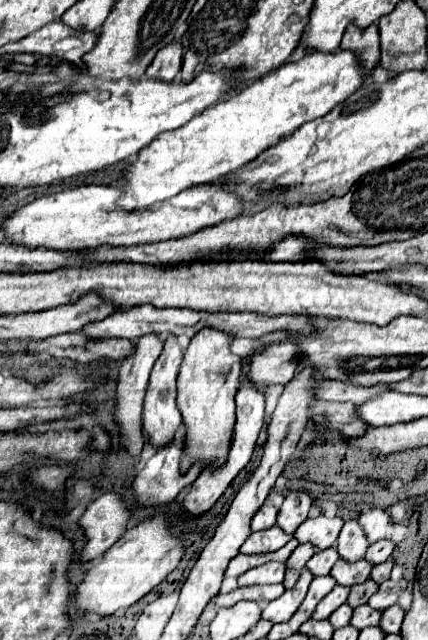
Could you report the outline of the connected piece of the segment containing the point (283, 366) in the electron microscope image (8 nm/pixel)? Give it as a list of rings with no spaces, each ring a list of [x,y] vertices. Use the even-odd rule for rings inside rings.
[[[277,343],[263,351],[253,351],[243,357],[243,377],[257,387],[271,383],[287,385],[295,377],[295,351],[297,347],[293,347],[293,343]]]

